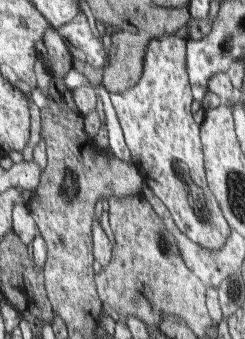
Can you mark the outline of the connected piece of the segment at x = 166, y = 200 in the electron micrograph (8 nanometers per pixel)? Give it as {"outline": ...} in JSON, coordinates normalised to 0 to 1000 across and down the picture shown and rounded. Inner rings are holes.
{"outline":[[[714,106],[604,121],[567,242],[498,274],[457,274],[449,289],[547,487],[612,560],[678,605],[735,684],[849,737],[894,737],[914,708],[890,708],[865,673],[784,631],[751,572],[751,537],[735,531],[727,501],[710,501],[710,478],[743,478],[735,466],[800,460],[800,478],[824,478],[829,454],[816,366],[796,360],[776,316],[788,277],[759,206],[763,121]]]}

